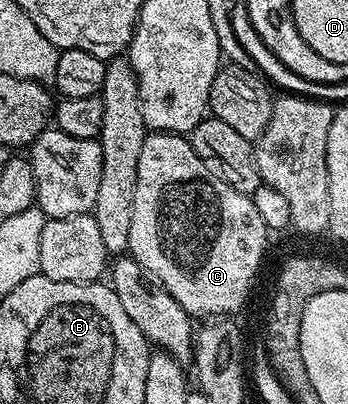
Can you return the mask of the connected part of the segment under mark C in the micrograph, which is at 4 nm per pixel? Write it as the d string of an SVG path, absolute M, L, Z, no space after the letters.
M153 132L146 135L143 151L139 153L135 202L131 206L131 238L129 239L128 255L133 256L135 262L139 262L139 266L143 266L143 270L147 270L150 276L160 282L167 290L167 294L171 294L171 298L175 298L175 302L179 302L179 306L183 306L183 310L187 310L187 314L191 318L198 318L197 316L225 318L233 314L229 312L237 312L244 306L245 299L248 298L249 291L253 288L253 279L256 278L257 271L261 268L261 259L265 256L265 247L269 244L269 236L271 236L271 230L263 222L263 218L259 218L259 210L255 210L253 197L239 194L239 190L235 190L231 186L227 186L227 182L215 178L215 174L211 174L211 170L207 170L207 166L203 166L203 158L199 158L199 154L195 154L193 143L189 139L184 135L171 132Z

